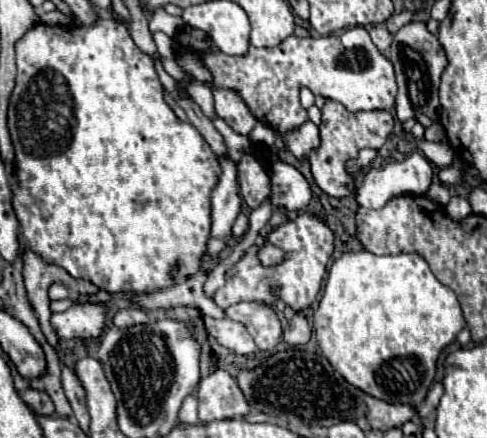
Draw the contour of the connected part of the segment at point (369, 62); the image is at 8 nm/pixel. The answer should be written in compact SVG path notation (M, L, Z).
M181 27L175 33L175 39L179 49L201 49L203 61L211 69L215 85L233 89L261 123L275 127L279 133L295 129L307 119L307 111L299 103L301 87L309 87L313 95L335 99L349 111L389 111L395 107L397 83L393 65L377 51L363 27L353 27L343 35L329 35L321 39L301 39L291 35L275 49L249 47L249 53L243 57L221 53L203 31L191 27Z

